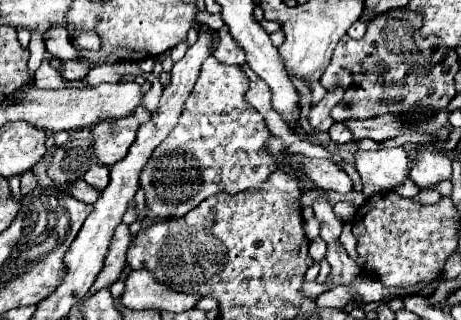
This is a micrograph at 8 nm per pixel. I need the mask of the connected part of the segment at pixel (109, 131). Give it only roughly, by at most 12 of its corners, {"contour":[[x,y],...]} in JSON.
{"contour":[[139,106],[121,120],[93,128],[97,160],[113,166],[125,158],[137,128],[151,112]]}

